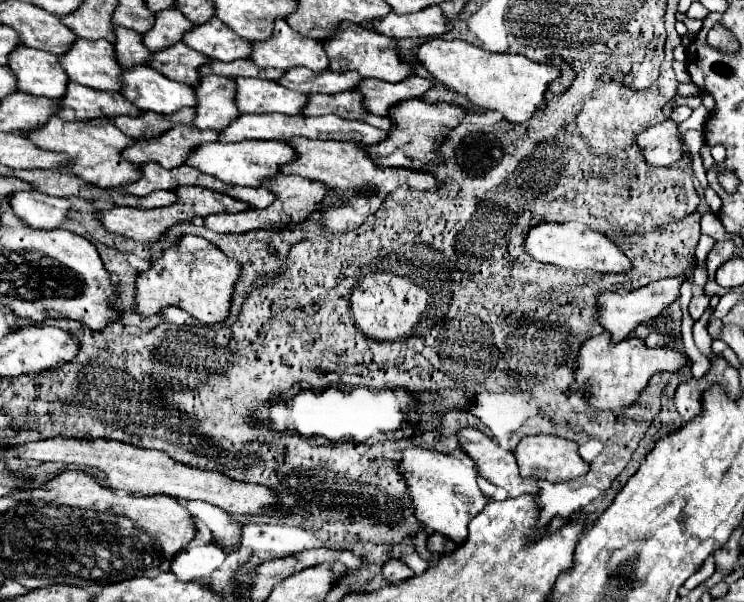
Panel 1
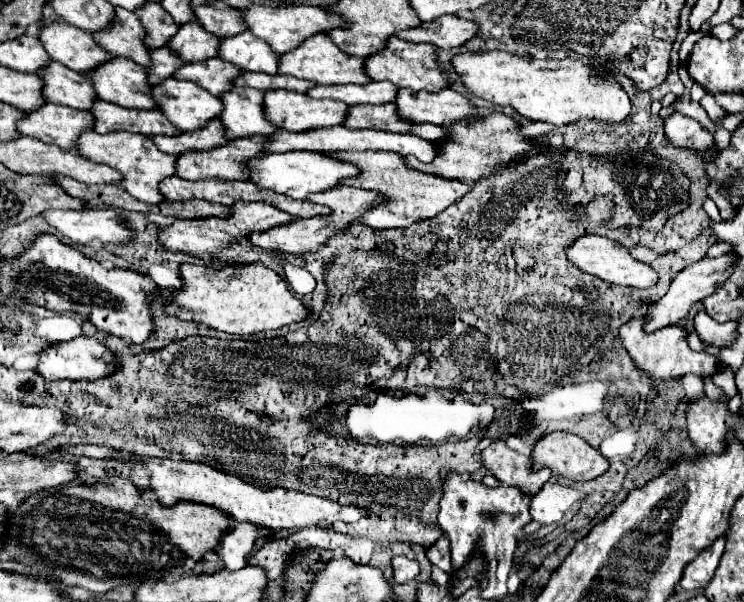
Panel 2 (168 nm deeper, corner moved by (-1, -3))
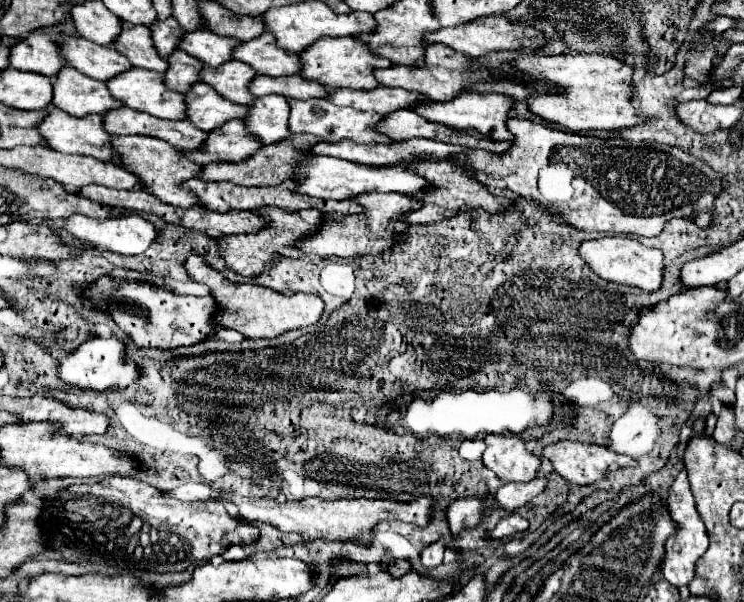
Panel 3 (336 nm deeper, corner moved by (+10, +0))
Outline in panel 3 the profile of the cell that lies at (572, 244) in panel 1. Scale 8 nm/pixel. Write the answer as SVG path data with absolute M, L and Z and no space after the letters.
M611 236L611 238L599 238L599 240L589 240L583 242L579 248L579 254L583 260L589 262L593 272L605 280L617 282L617 284L627 284L627 286L637 286L649 292L657 292L663 284L663 254L657 248L647 248L635 238L629 236Z

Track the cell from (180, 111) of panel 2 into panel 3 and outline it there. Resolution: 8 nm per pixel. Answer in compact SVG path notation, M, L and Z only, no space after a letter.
M197 82L185 94L185 100L189 104L187 120L197 124L197 128L203 128L205 132L217 130L225 122L235 118L245 120L245 116L249 114L247 106L225 100L221 94L215 92L215 88L209 88L209 84L205 82Z

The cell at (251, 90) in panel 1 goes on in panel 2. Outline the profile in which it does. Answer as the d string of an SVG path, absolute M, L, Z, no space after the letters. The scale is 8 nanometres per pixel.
M288 89L264 91L264 117L266 117L266 121L276 127L284 127L288 131L308 131L308 129L342 125L346 111L348 111L346 103L332 101L332 99L312 99L306 93L296 93L296 91L288 91Z

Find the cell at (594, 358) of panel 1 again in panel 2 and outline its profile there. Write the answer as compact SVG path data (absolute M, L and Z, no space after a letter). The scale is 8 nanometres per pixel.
M630 319L626 325L620 327L620 341L624 343L626 351L630 353L634 365L648 377L648 379L674 379L686 373L694 375L714 375L718 369L718 359L706 351L692 351L686 343L686 331L678 325L670 325L658 329L654 333L642 333L642 319Z

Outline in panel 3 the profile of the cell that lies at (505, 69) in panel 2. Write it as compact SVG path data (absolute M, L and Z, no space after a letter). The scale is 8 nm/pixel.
M525 54L517 60L519 70L551 80L551 92L535 92L529 98L529 108L533 114L561 124L569 130L591 130L591 132L615 132L621 128L633 128L645 122L645 116L635 104L635 68L609 54L561 54L561 56L541 56Z

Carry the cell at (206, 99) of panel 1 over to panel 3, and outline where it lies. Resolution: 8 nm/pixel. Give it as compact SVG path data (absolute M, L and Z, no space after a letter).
M261 96L249 106L245 126L263 144L277 144L291 136L289 132L289 100L285 96Z

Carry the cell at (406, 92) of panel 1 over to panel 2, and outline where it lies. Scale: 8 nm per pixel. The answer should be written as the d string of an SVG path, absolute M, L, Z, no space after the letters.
M398 89L394 99L396 113L400 119L410 123L434 123L434 125L448 125L454 121L462 121L468 117L476 117L474 105L460 93L452 89L440 91L410 91Z

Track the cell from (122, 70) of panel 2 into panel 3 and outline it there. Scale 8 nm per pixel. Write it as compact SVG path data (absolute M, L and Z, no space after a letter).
M131 68L131 72L123 72L123 76L109 80L107 86L113 96L121 98L121 102L133 110L147 112L163 120L187 118L185 96L169 90L161 72Z

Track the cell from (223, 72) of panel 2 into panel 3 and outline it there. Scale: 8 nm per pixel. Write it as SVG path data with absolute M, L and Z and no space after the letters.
M231 60L229 64L221 64L219 68L203 66L203 70L199 72L199 78L213 86L221 96L245 106L251 106L255 100L249 92L249 84L255 76L257 72L253 72L249 64L243 64L239 60Z

